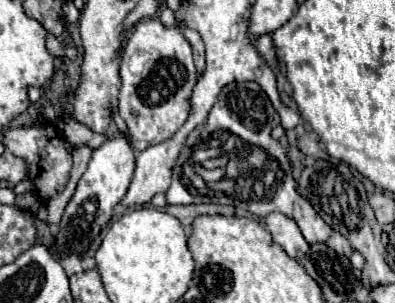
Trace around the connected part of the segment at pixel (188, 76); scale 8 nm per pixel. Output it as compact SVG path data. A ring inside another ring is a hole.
M146 19L134 25L120 63L120 117L130 129L130 141L136 151L144 151L170 139L188 119L196 67L192 49L178 27L164 27L160 19Z

